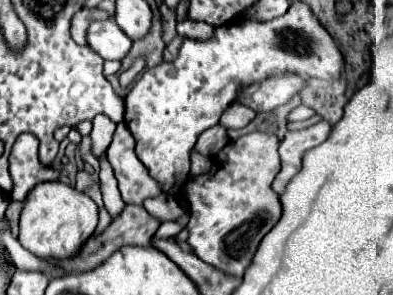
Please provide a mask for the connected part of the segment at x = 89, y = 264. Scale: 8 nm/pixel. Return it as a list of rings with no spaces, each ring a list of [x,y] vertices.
[[[125,206],[123,212],[109,224],[109,228],[101,236],[95,236],[93,234],[87,240],[87,246],[83,246],[85,250],[79,252],[77,258],[71,258],[67,262],[59,262],[59,260],[51,260],[51,262],[61,264],[69,272],[89,272],[89,270],[95,270],[95,266],[103,264],[113,252],[117,252],[123,246],[145,246],[145,248],[153,248],[151,240],[153,240],[157,228],[159,228],[159,220],[155,220],[153,216],[149,216],[143,206]]]

